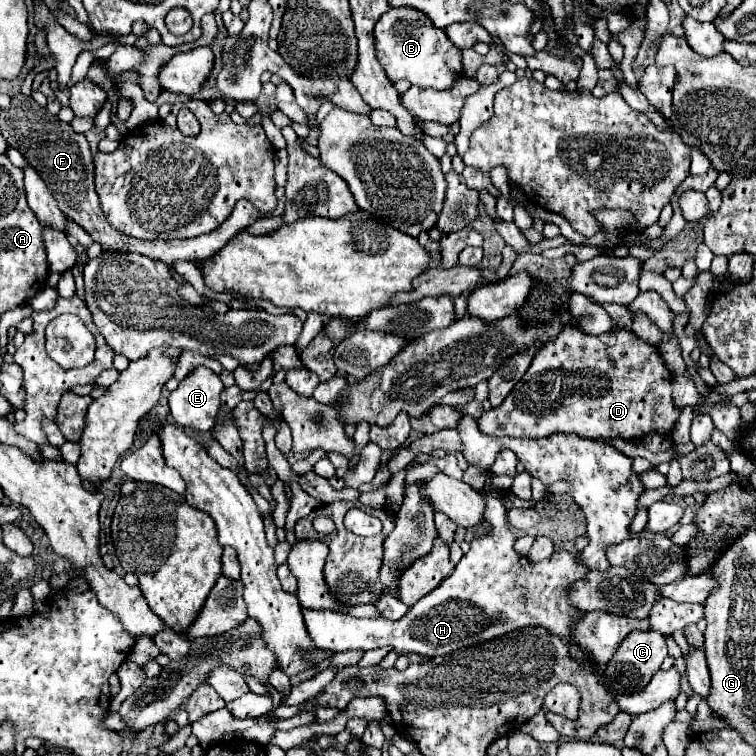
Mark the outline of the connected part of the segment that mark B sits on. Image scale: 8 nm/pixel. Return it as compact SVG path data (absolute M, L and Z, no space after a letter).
M399 6L385 12L375 24L375 50L391 82L409 80L419 88L447 90L463 78L461 50L447 38L445 30L431 24L423 12L411 6Z

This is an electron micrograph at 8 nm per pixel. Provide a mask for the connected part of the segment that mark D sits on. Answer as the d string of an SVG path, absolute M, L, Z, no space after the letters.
M567 324L567 326L561 328L561 332L555 336L555 340L545 342L545 344L537 350L537 354L535 354L535 358L533 358L529 370L525 372L523 380L519 380L519 384L515 384L515 388L509 392L507 400L503 400L503 404L501 404L499 408L491 408L491 410L487 410L487 412L479 418L479 428L481 428L481 432L485 432L485 434L489 434L489 436L513 436L513 438L545 438L545 436L551 436L551 434L555 434L555 432L565 432L565 434L575 432L577 436L581 436L581 438L591 438L591 440L595 440L595 438L641 440L641 438L645 438L647 434L653 434L653 432L657 432L657 434L667 434L667 432L673 430L673 426L675 426L675 422L677 422L677 418L679 418L679 414L681 414L681 408L677 408L675 402L673 402L671 384L673 384L673 374L669 372L669 368L665 366L663 358L659 356L659 350L657 350L655 346L643 342L641 338L637 338L635 332L613 328L611 332L593 336L593 334L583 332L583 330L577 328L577 326Z

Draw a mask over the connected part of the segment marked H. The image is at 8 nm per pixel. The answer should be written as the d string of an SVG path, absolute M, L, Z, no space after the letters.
M481 490L485 496L485 514L483 522L491 528L489 534L475 536L471 540L469 552L459 560L453 574L447 576L433 592L423 596L409 612L391 622L383 618L353 618L343 616L341 612L307 612L303 610L303 618L307 624L307 632L315 640L315 646L325 652L345 652L345 650L375 650L383 646L391 646L399 654L419 654L423 658L435 658L441 654L449 654L461 648L469 648L475 644L483 644L487 640L511 634L515 630L527 626L543 626L549 634L559 636L575 662L583 664L599 676L599 682L609 692L611 700L619 704L619 708L631 716L643 714L647 710L655 710L663 700L677 698L679 694L679 674L675 668L659 670L651 682L639 692L619 692L613 688L605 670L591 658L583 654L583 648L577 644L573 636L573 626L579 622L585 612L575 608L569 602L571 586L587 576L589 568L581 564L579 552L557 550L551 558L541 562L531 562L529 558L515 552L515 534L507 526L507 510L499 498L491 492Z

